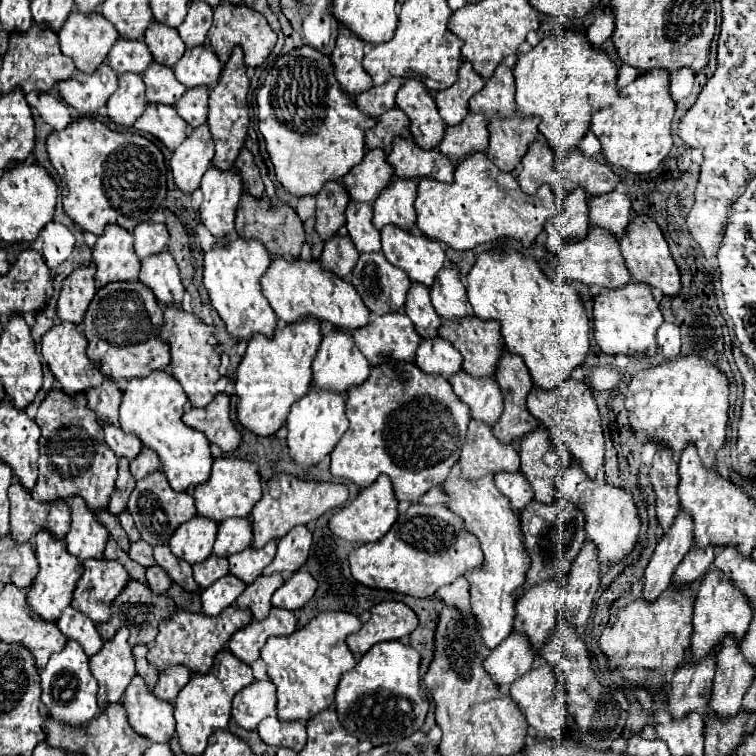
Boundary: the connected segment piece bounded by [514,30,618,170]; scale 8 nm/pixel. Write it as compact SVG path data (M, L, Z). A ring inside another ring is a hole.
M562 30L552 36L546 36L528 54L518 56L518 62L514 68L516 114L520 118L532 118L532 116L540 118L538 130L548 140L550 148L556 154L556 170L558 170L558 162L562 162L562 158L566 158L566 154L572 154L574 150L578 150L580 140L588 132L592 112L598 112L598 110L610 106L610 102L614 102L614 98L618 96L616 74L618 74L616 62L612 62L604 50L596 50L586 40L584 34L572 32L572 30Z

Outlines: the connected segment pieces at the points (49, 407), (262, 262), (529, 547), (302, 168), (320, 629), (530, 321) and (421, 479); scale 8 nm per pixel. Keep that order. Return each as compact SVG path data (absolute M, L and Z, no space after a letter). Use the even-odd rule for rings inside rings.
M52 390L46 394L34 420L38 420L38 426L42 430L38 442L40 476L36 488L32 490L34 500L56 502L80 496L94 514L98 510L104 510L114 492L118 458L106 446L102 426L96 414L90 408L86 408L86 396L68 396L64 392Z
M232 236L226 246L212 246L210 252L204 254L204 286L210 298L212 308L226 324L226 332L232 340L248 342L254 334L264 334L266 338L274 336L278 326L278 318L270 304L266 302L260 290L260 278L268 270L272 258L258 240L244 240L240 236Z
M556 500L552 506L544 506L540 502L530 502L530 506L526 506L526 510L522 512L522 542L526 546L526 552L530 554L530 566L526 572L526 584L522 584L522 586L518 586L518 590L514 590L516 600L522 598L522 594L526 590L530 590L532 586L568 576L572 562L578 556L578 550L586 542L586 534L582 530L582 512L566 500ZM534 514L544 520L544 526L540 532L532 534L530 518Z
M300 48L292 50L286 56L280 56L276 66L268 72L264 86L258 92L258 130L264 136L266 150L270 154L270 162L274 166L274 174L284 190L292 196L316 196L326 182L336 182L350 168L362 162L364 150L364 132L374 128L374 120L364 116L354 102L340 90L334 68L328 56L314 48Z
M322 612L304 628L290 636L270 638L260 656L268 666L268 678L278 694L278 718L282 722L308 722L312 714L334 704L334 692L344 672L356 666L356 660L346 646L348 634L358 632L362 622L346 612Z
M518 252L480 254L466 280L474 314L480 320L500 322L506 350L524 360L538 388L558 390L572 370L584 364L590 350L590 322L574 286L554 284L532 258L524 258Z
M386 360L380 366L372 368L368 380L362 386L356 386L346 394L346 418L350 420L350 428L330 454L332 476L350 480L360 488L366 488L380 474L386 474L392 480L394 496L398 502L418 502L420 496L430 488L440 486L450 476L452 466L458 462L460 448L466 440L470 410L456 398L446 378L422 374L422 370L418 370L418 366L410 362Z

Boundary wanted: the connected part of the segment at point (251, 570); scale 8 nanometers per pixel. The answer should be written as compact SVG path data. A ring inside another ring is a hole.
M272 540L270 544L266 544L260 550L246 548L244 552L238 552L238 554L228 558L230 574L236 576L238 580L242 580L248 586L274 560L274 554L276 554L276 540Z

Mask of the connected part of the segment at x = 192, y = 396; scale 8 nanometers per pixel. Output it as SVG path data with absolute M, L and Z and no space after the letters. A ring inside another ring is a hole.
M168 306L164 310L164 326L160 328L160 338L170 344L172 374L180 382L180 386L184 388L188 402L194 408L204 408L218 394L214 384L220 378L220 374L218 374L220 358L216 354L216 346L212 346L208 342L212 336L214 336L214 326L198 322L194 314L188 314L188 312L178 310L174 306Z

